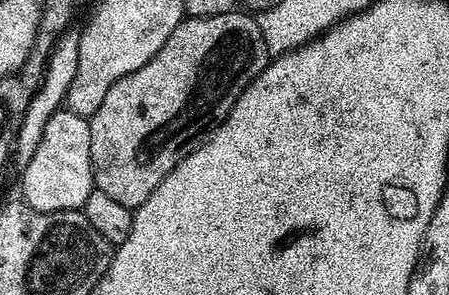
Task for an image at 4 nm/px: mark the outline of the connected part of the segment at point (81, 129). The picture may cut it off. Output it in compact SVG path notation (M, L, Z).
M59 109L46 122L34 157L22 171L23 202L33 211L74 211L83 208L86 197L94 190L90 161L89 120L73 111Z

